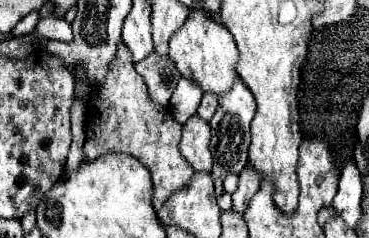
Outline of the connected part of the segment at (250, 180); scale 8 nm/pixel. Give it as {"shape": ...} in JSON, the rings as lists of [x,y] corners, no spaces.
{"shape":[[[245,166],[239,174],[239,186],[237,190],[233,192],[233,208],[239,210],[239,212],[245,212],[251,196],[259,190],[259,182],[261,182],[261,176],[255,168],[251,166]]]}

